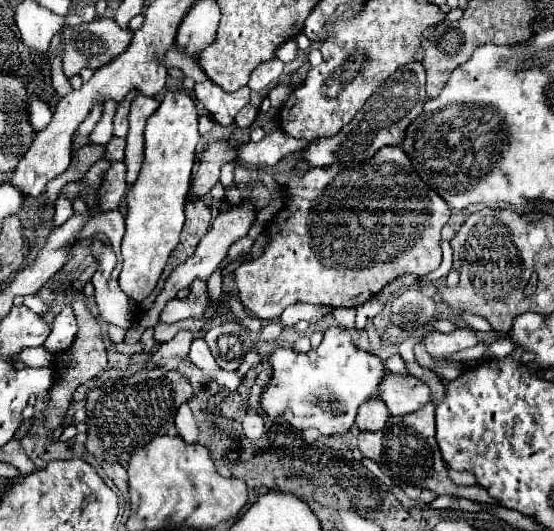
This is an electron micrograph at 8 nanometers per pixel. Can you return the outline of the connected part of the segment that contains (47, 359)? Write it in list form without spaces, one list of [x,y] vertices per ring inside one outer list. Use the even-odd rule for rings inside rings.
[[[45,346],[43,348],[25,348],[19,354],[19,358],[21,358],[21,362],[25,362],[27,366],[33,366],[33,368],[51,366],[51,362],[53,362],[53,354],[47,352]]]

